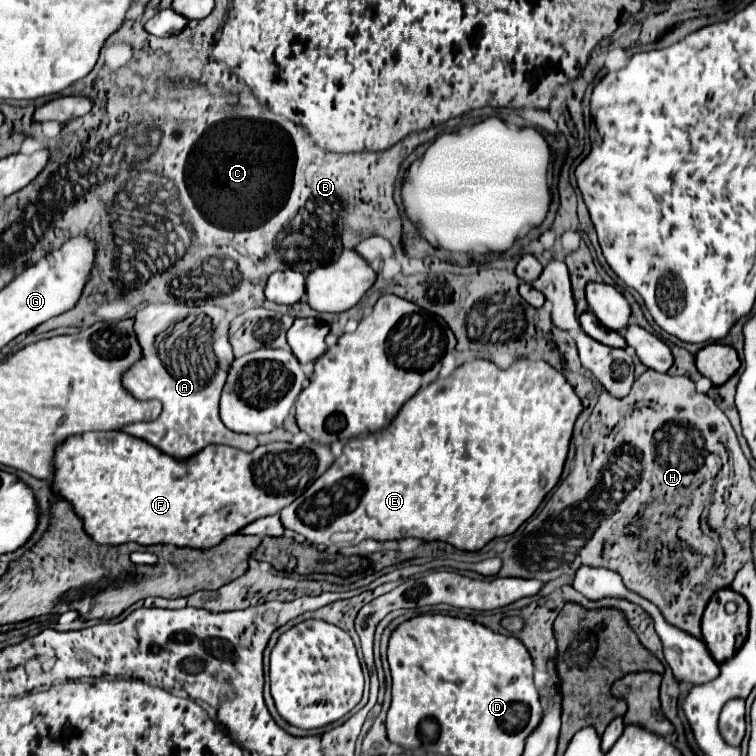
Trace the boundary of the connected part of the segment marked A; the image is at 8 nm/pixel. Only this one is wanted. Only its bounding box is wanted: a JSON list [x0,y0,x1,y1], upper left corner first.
[121,304,257,460]

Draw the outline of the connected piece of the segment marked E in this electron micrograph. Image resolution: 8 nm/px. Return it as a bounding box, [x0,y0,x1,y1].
[279,358,583,552]

